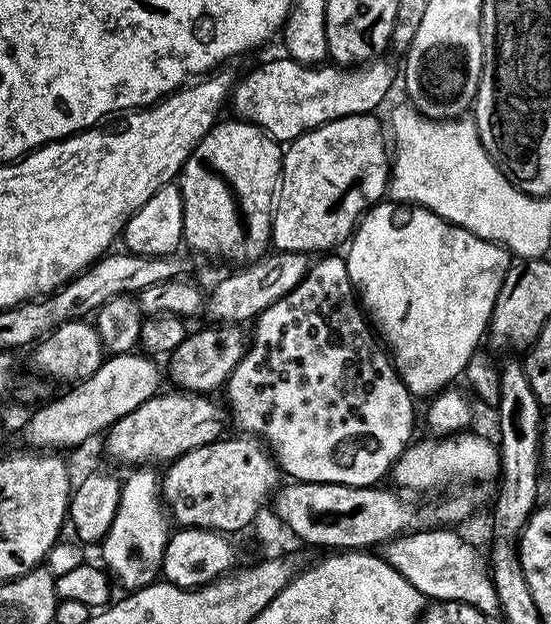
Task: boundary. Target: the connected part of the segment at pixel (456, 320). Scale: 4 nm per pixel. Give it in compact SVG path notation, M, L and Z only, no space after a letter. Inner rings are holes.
M384 200L371 207L362 218L359 219L355 233L349 239L346 247L345 261L349 268L349 276L358 293L361 295L361 306L366 317L373 323L378 337L385 343L394 363L395 370L401 376L405 388L416 399L427 400L432 396L448 389L455 377L459 378L464 373L470 358L480 349L479 341L485 338L491 324L491 313L497 300L497 292L501 292L501 284L505 280L505 272L511 267L513 258L504 246L498 246L495 242L485 240L465 228L447 222L441 216L437 216L431 210L422 208L412 209L412 214L407 214L408 207L394 200Z

